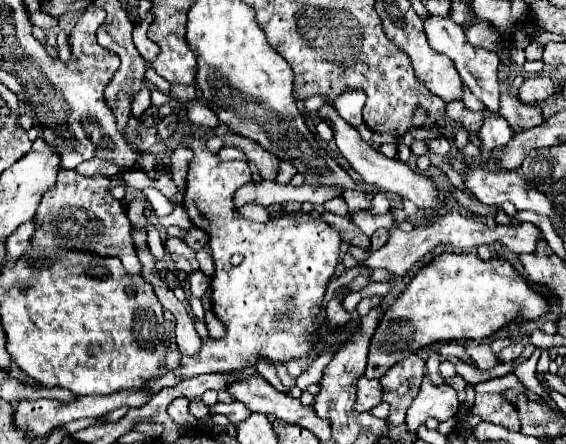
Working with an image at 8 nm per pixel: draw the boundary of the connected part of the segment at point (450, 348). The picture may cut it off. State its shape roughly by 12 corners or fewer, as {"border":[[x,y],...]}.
{"border":[[444,343],[438,353],[444,359],[462,357],[472,361],[466,355],[464,345],[460,343]]}

